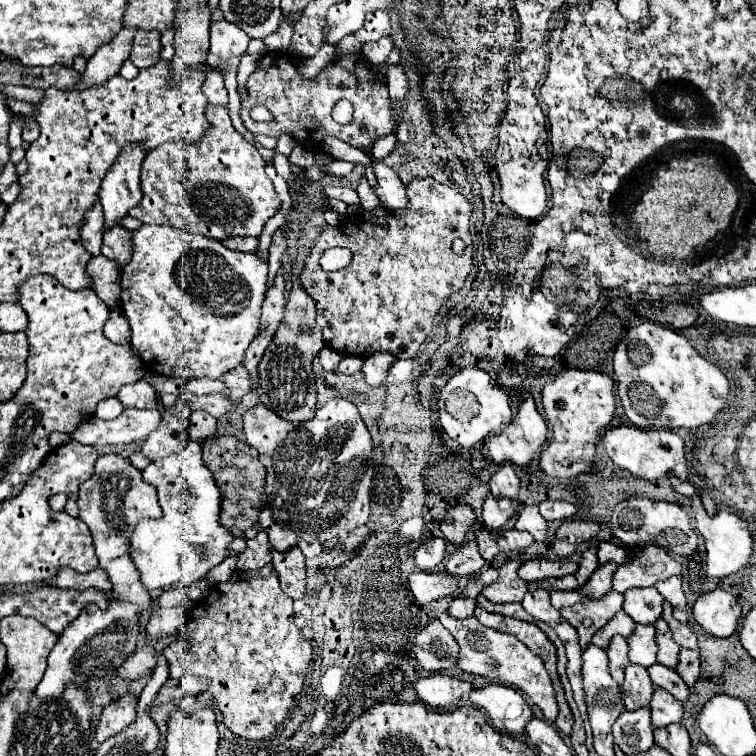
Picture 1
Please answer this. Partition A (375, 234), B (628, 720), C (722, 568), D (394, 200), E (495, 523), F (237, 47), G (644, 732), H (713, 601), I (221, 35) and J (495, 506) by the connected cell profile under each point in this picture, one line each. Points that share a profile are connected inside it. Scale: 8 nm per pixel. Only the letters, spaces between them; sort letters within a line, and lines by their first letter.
A
B G
C
D
E J
F I
H

